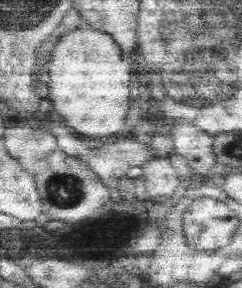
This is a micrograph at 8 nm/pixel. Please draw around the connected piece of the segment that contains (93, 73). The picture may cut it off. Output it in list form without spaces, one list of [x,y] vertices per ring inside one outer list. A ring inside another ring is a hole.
[[[96,29],[72,30],[61,36],[56,48],[53,48],[48,62],[50,70],[50,98],[54,102],[56,112],[68,122],[70,130],[76,130],[84,136],[92,136],[96,140],[116,137],[116,130],[124,125],[125,116],[129,114],[128,92],[132,84],[133,73],[130,64],[124,64],[125,55],[121,46],[108,32]]]

